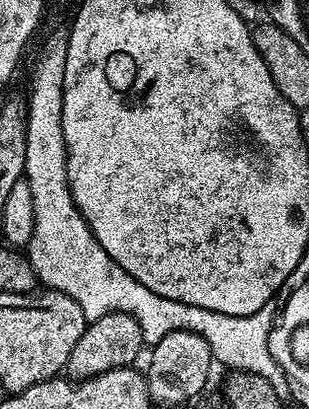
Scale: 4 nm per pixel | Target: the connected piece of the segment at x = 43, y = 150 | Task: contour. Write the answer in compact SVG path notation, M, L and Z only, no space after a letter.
M66 38L51 39L47 43L47 48L43 51L43 56L39 59L39 64L35 67L35 72L31 75L31 104L26 104L25 114L27 117L27 166L25 168L25 178L29 189L33 189L33 205L35 206L35 232L29 244L29 262L32 269L35 270L36 280L40 284L44 283L44 288L52 291L60 291L69 297L73 297L73 301L77 301L77 305L81 305L81 313L85 313L88 321L92 319L100 319L105 317L105 313L113 313L120 311L121 313L129 313L129 317L133 317L137 321L137 325L141 325L141 333L143 334L144 344L154 345L157 341L161 341L161 337L165 337L169 333L177 333L178 331L192 331L201 337L205 337L205 341L209 341L211 346L211 357L216 364L224 363L227 369L231 371L248 371L249 373L257 373L257 377L265 377L265 381L269 381L269 385L273 385L273 389L282 392L285 387L285 376L283 370L277 365L277 361L273 361L273 353L269 353L269 333L273 326L273 311L270 306L257 309L257 313L246 315L245 317L229 317L225 313L217 313L213 309L201 309L197 305L185 305L181 301L173 301L169 297L161 297L157 293L153 293L153 289L145 289L145 285L141 285L141 281L137 281L129 273L125 273L125 269L121 269L121 265L117 265L117 261L113 261L113 257L109 257L109 253L105 253L105 249L101 249L101 245L97 241L97 237L93 237L93 233L89 229L89 225L85 221L85 217L79 212L75 205L75 198L71 192L69 185L69 177L67 176L67 146L65 145L65 137L63 136L63 82L65 81L65 57L67 56Z

